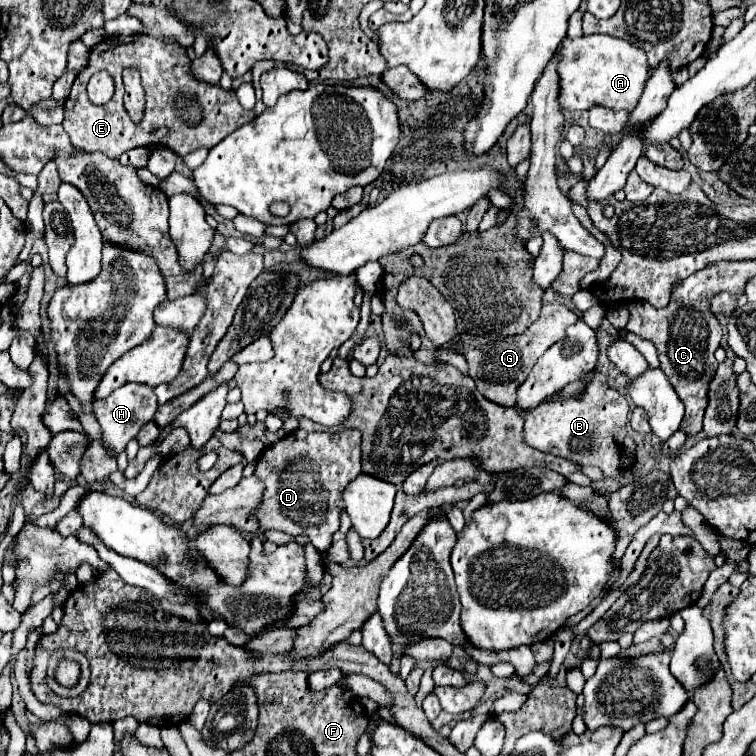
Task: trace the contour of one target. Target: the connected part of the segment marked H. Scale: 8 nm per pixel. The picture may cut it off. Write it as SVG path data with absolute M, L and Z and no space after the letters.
M128 382L128 384L120 386L108 398L96 400L94 416L102 426L102 434L104 434L104 440L108 442L108 446L120 454L126 448L126 444L138 434L142 424L146 424L146 420L152 420L156 408L158 408L158 402L156 402L156 394L154 394L152 386Z

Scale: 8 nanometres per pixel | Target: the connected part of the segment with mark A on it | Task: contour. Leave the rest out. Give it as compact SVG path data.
M608 34L582 36L574 40L564 38L558 70L562 80L560 100L562 108L566 110L590 110L594 104L602 104L612 110L632 112L646 88L646 80L650 78L646 52L622 38Z

